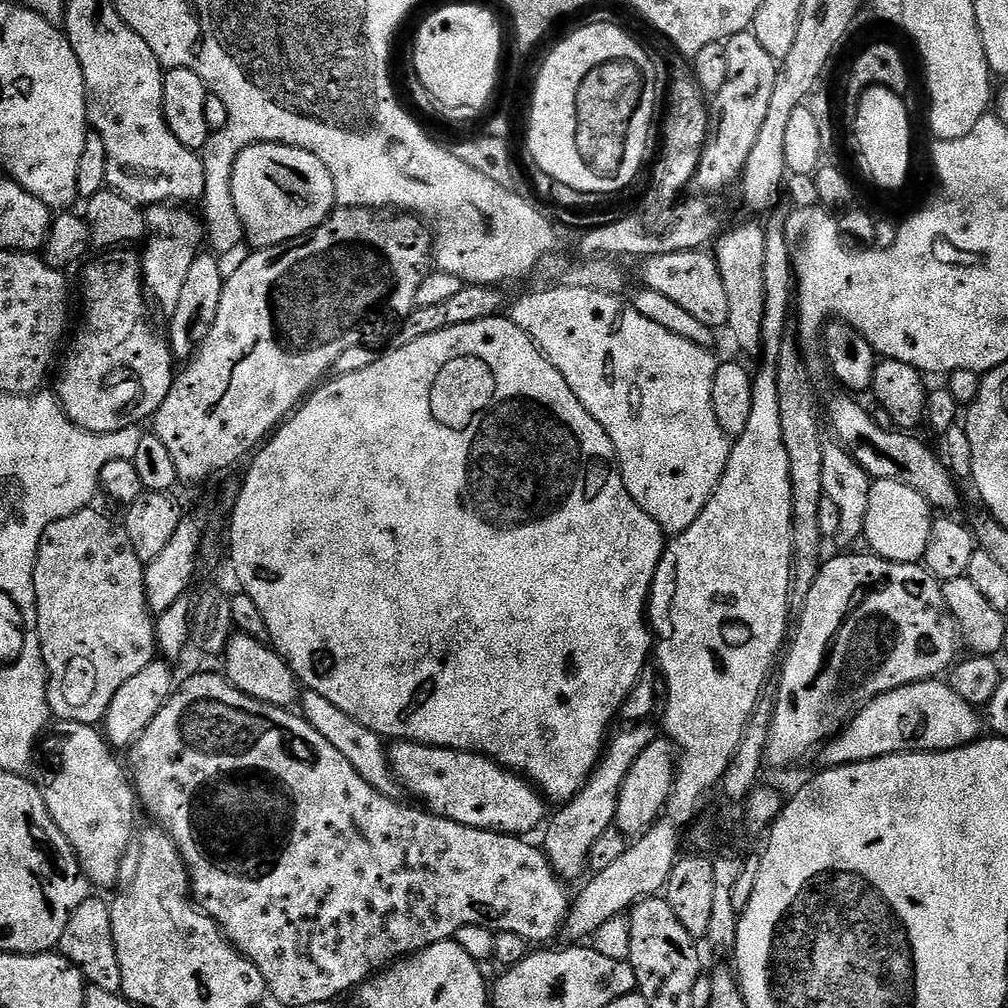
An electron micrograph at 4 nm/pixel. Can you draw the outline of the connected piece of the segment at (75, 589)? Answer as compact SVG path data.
M89 506L61 520L54 520L42 534L34 566L34 594L38 614L38 638L48 671L48 710L57 721L73 720L99 725L114 694L134 674L157 659L156 620L148 606L144 564L134 554L123 523L111 520Z

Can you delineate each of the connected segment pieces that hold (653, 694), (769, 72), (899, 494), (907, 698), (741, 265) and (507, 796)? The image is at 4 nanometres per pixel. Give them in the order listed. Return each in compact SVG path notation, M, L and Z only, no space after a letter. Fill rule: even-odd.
M637 686L632 689L619 710L592 775L580 788L580 793L567 801L556 817L553 815L547 821L548 833L544 836L542 851L552 863L557 876L565 882L576 880L586 872L590 846L594 846L594 841L601 836L602 830L615 825L618 794L622 790L622 782L626 782L626 774L630 774L630 766L634 766L638 754L642 754L642 750L646 750L646 746L650 746L658 738L662 728L662 692L657 688Z
M751 30L734 34L724 44L726 50L726 83L710 100L708 140L695 183L708 188L728 188L744 174L750 152L758 142L758 133L770 107L770 98L776 81L778 61L766 54L766 49L754 38Z
M897 480L875 481L868 495L870 506L866 510L866 526L863 539L881 560L899 564L920 564L926 554L926 542L930 542L930 530L934 519L933 509L910 486Z
M919 680L875 696L819 749L821 765L841 768L843 764L893 756L896 752L949 752L981 739L981 713L958 695L951 683L942 681Z
M740 224L737 228L721 231L714 241L716 265L726 286L726 299L730 301L730 318L726 325L732 331L736 344L748 356L760 356L762 342L762 309L766 302L766 289L762 265L766 259L764 228L756 224Z
M415 740L395 741L387 751L388 765L401 789L405 793L413 792L427 811L445 816L447 820L523 837L528 834L524 832L540 823L541 827L549 815L549 805L540 789L521 773L496 763L491 756L436 748L432 744L418 744Z

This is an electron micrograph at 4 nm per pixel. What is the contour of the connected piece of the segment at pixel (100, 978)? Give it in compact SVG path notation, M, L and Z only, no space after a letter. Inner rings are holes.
M96 894L70 914L70 922L66 922L66 930L62 930L62 938L58 945L61 956L65 956L78 970L82 970L85 981L91 987L101 988L107 992L120 992L122 986L122 966L118 966L118 950L114 946L114 926L112 925L112 906L106 899L99 900Z

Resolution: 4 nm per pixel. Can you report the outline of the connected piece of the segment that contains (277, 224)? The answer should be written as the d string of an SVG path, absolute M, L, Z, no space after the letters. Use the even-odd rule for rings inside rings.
M251 144L234 162L232 197L253 249L273 248L308 235L338 204L330 170L312 152L289 144Z

